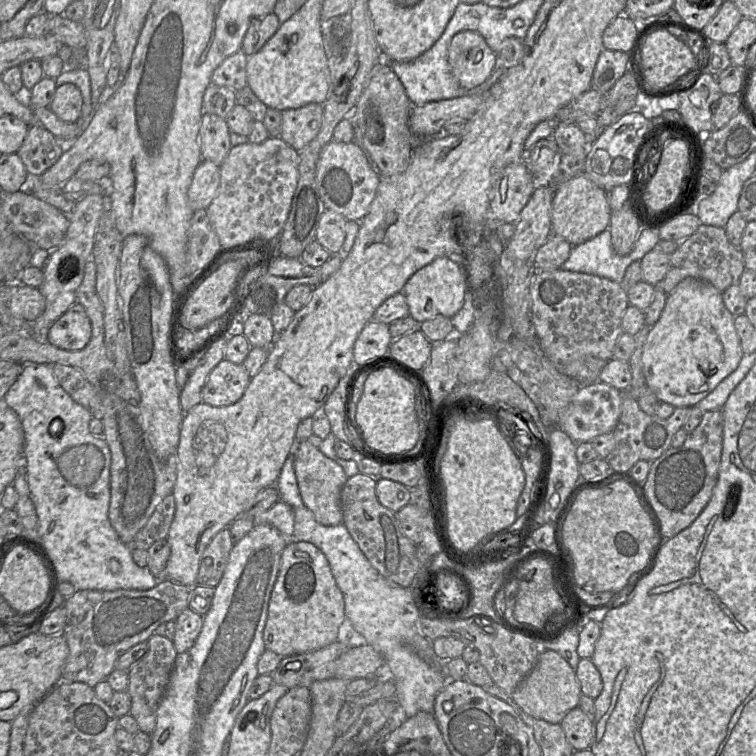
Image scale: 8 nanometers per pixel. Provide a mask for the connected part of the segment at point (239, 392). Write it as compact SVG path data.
M226 359L209 373L202 389L202 402L223 407L236 403L244 394L251 377L242 364Z

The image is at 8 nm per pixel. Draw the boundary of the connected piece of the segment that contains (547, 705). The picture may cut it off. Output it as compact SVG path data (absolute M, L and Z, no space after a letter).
M541 651L531 672L512 693L512 699L529 716L552 724L560 724L565 715L579 707L580 684L575 671L555 651Z

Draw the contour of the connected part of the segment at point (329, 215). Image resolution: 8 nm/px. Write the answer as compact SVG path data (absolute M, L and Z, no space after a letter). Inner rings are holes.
M326 209L319 222L316 241L331 255L342 253L346 238L347 219L335 211Z

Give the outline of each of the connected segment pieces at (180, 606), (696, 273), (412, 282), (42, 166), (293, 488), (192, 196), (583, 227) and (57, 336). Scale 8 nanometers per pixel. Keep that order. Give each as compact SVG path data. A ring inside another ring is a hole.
M164 579L150 590L76 590L63 603L66 624L62 635L67 642L69 655L63 668L62 681L82 682L94 688L98 682L106 680L121 655L134 645L148 641L159 625L176 620L189 607L191 589Z
M701 224L697 230L679 243L677 250L670 255L670 267L661 283L656 286L666 294L685 278L692 277L710 283L720 292L738 284L746 270L744 252L731 244L722 227Z
M443 256L414 273L406 282L402 293L406 297L409 315L421 324L437 316L453 318L463 307L468 289L469 277L460 259Z
M41 124L31 125L17 151L30 177L37 177L53 166L66 148L66 143Z
M293 455L287 457L274 485L278 489L280 500L288 504L294 512L294 531L288 540L309 542L320 549L326 556L335 582L343 595L347 627L359 633L365 642L382 656L384 670L378 676L390 677L394 681L399 712L405 718L411 718L419 712L433 714L435 698L444 688L448 679L442 671L442 661L434 656L432 641L418 632L417 621L421 614L415 604L412 589L410 587L403 588L383 578L367 560L342 523L334 526L324 526L316 521L313 513L302 501L294 471Z
M202 159L195 169L187 193L189 205L194 211L207 209L217 194L220 186L220 166Z
M584 173L555 190L552 202L552 234L564 238L572 246L582 244L609 229L611 216L606 190Z
M75 302L49 327L45 341L69 351L83 349L92 334L91 322L84 307Z

